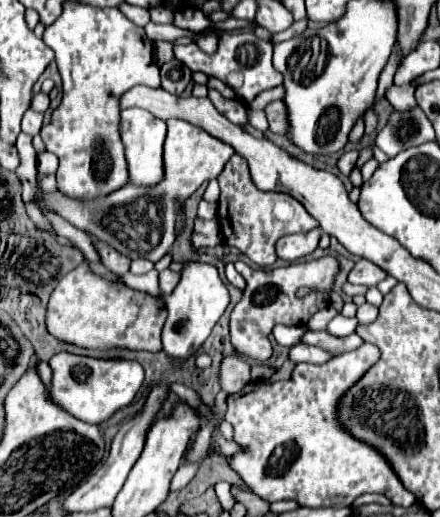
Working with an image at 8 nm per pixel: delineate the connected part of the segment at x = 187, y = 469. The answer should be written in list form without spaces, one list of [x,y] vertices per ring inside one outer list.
[[[199,463],[182,464],[170,484],[170,491],[176,491],[184,488],[194,477],[199,468]]]

